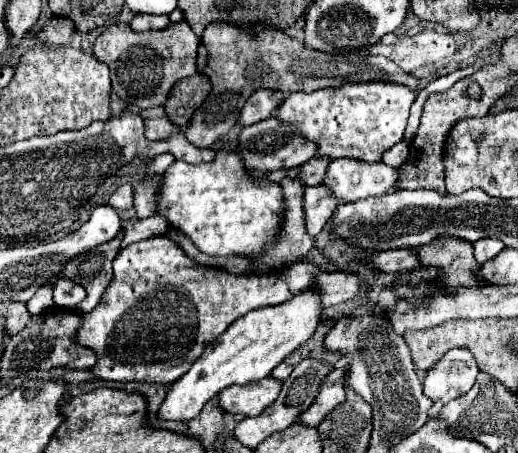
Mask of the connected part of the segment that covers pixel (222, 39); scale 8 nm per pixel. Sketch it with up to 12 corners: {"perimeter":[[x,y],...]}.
{"perimeter":[[220,20],[196,68],[212,82],[186,138],[212,146],[258,88],[314,92],[420,78],[384,56],[324,54]]}

